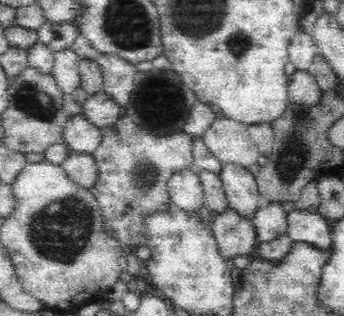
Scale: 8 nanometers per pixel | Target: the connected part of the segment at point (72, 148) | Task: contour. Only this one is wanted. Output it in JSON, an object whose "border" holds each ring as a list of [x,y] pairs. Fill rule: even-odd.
{"border":[[[83,115],[68,116],[61,133],[61,143],[69,152],[90,154],[99,143],[99,128]]]}

